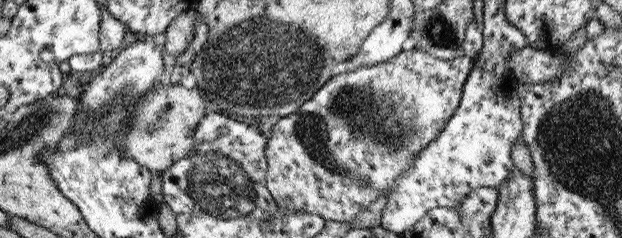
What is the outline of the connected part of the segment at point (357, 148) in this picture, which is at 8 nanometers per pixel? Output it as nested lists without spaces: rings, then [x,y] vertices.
[[[404,48],[397,56],[391,60],[373,65],[372,67],[362,67],[344,72],[339,76],[332,77],[327,84],[313,95],[311,100],[306,101],[294,114],[285,117],[279,117],[274,120],[272,136],[268,139],[265,149],[265,158],[267,159],[267,189],[280,211],[300,211],[312,213],[321,216],[326,220],[336,220],[336,222],[351,222],[352,219],[364,208],[368,208],[374,201],[381,196],[388,198],[390,192],[396,189],[396,177],[404,171],[408,171],[414,158],[418,156],[421,150],[438,137],[444,125],[454,116],[454,111],[460,104],[463,87],[469,78],[470,71],[474,66],[474,60],[467,55],[464,57],[454,58],[450,61],[439,60],[430,57],[427,53],[422,53],[417,49]]]

